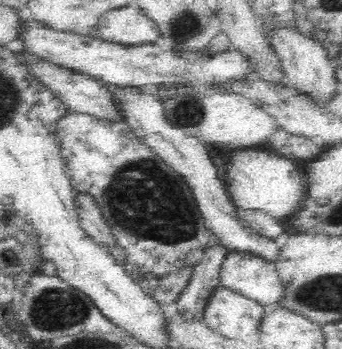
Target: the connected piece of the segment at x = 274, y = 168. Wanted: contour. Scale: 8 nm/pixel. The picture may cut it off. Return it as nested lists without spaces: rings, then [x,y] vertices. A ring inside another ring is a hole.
[[[268,146],[253,147],[253,149],[237,148],[237,151],[229,153],[225,175],[221,177],[231,203],[239,211],[239,218],[248,224],[252,233],[255,229],[259,235],[269,239],[275,239],[281,233],[282,220],[286,218],[285,215],[289,216],[289,213],[299,209],[299,203],[304,198],[303,191],[306,191],[301,165]],[[261,211],[267,213],[269,217],[263,215]]]

